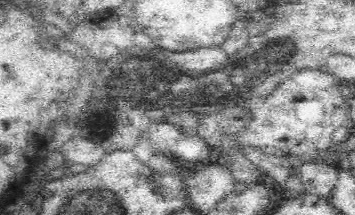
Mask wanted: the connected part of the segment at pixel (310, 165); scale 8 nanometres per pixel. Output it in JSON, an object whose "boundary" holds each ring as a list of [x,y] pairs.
{"boundary":[[[325,161],[307,162],[299,170],[299,177],[307,193],[331,199],[331,191],[337,185],[336,164]]]}

